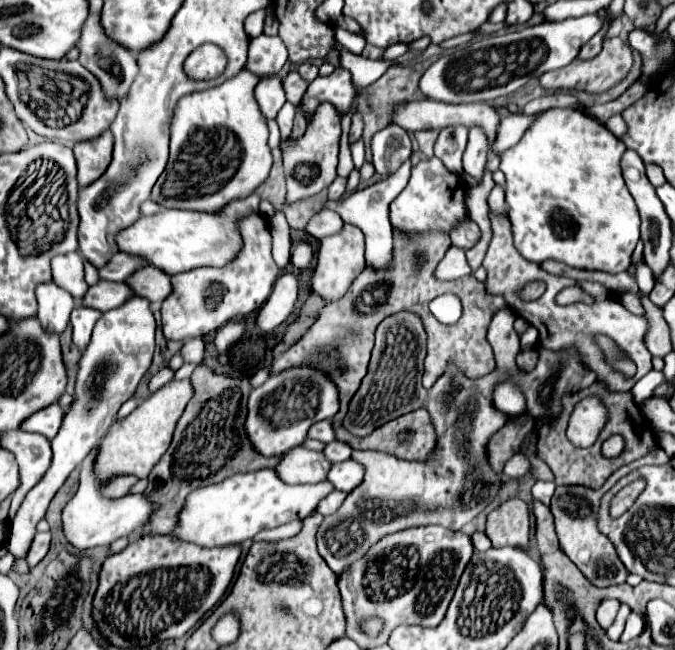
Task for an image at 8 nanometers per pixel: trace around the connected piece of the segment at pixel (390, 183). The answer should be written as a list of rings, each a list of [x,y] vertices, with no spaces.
[[[404,161],[400,165],[400,169],[394,171],[392,175],[388,175],[386,179],[382,179],[370,187],[358,189],[356,193],[348,195],[344,199],[338,199],[338,201],[328,199],[324,203],[324,209],[336,211],[344,219],[344,223],[352,223],[364,231],[364,235],[366,235],[366,263],[376,267],[376,269],[382,269],[390,263],[390,257],[392,257],[392,223],[388,217],[388,207],[394,201],[394,197],[406,187],[408,177],[410,177],[410,161]]]

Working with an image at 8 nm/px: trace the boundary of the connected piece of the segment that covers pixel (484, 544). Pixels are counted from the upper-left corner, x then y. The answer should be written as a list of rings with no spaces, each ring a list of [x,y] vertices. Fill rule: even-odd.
[[[476,531],[470,539],[472,539],[472,545],[474,545],[476,551],[486,551],[486,549],[492,547],[492,543],[490,543],[490,539],[488,539],[488,535],[484,531]]]

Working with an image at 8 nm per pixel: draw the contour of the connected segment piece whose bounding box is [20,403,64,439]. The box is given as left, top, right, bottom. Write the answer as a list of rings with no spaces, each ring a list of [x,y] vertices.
[[[52,403],[50,407],[44,407],[42,411],[36,411],[28,419],[22,421],[20,429],[30,431],[30,433],[40,433],[48,439],[52,439],[58,433],[58,427],[62,423],[62,407],[58,403]]]

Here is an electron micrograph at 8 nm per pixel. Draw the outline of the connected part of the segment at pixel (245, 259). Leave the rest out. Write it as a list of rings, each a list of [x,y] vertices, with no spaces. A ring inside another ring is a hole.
[[[250,213],[238,219],[242,249],[226,267],[196,267],[172,275],[172,293],[162,303],[162,331],[166,339],[184,341],[216,331],[228,321],[244,319],[254,313],[272,293],[272,285],[280,275],[272,259],[270,225],[262,213]]]

